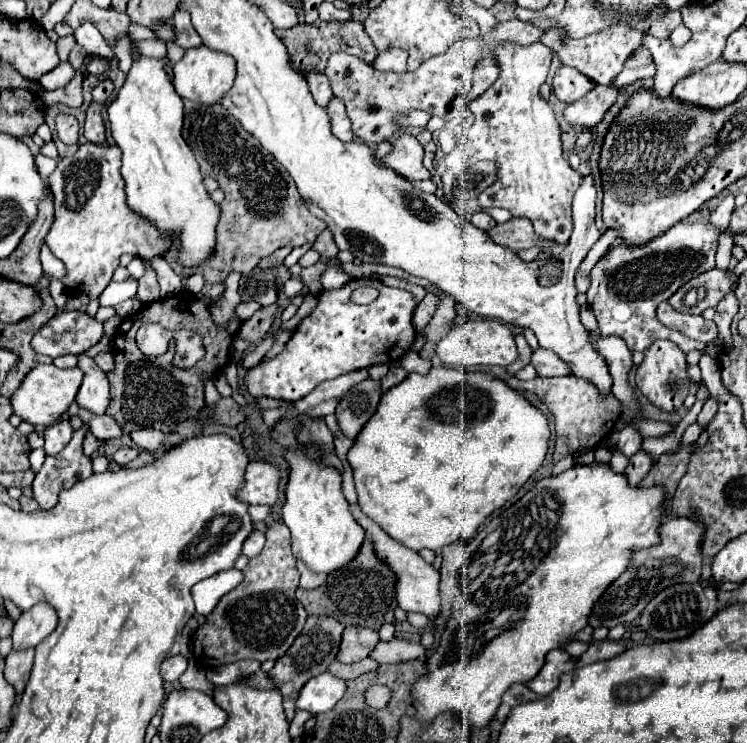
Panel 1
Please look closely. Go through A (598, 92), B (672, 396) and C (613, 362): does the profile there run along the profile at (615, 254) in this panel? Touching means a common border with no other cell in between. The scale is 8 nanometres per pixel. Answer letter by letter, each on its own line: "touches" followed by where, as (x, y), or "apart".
A: apart
B: touches (670, 341)
C: touches (617, 336)

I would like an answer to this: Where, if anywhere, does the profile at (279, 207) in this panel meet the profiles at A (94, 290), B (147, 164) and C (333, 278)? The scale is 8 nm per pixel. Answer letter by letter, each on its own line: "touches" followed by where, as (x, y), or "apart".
A: touches (169, 248)
B: touches (213, 244)
C: apart

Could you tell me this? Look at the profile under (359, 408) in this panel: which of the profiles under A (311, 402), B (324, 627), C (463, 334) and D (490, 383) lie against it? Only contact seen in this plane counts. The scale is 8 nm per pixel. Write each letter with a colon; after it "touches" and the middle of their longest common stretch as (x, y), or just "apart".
A: touches (348, 391)
B: apart
C: apart
D: touches (370, 417)

